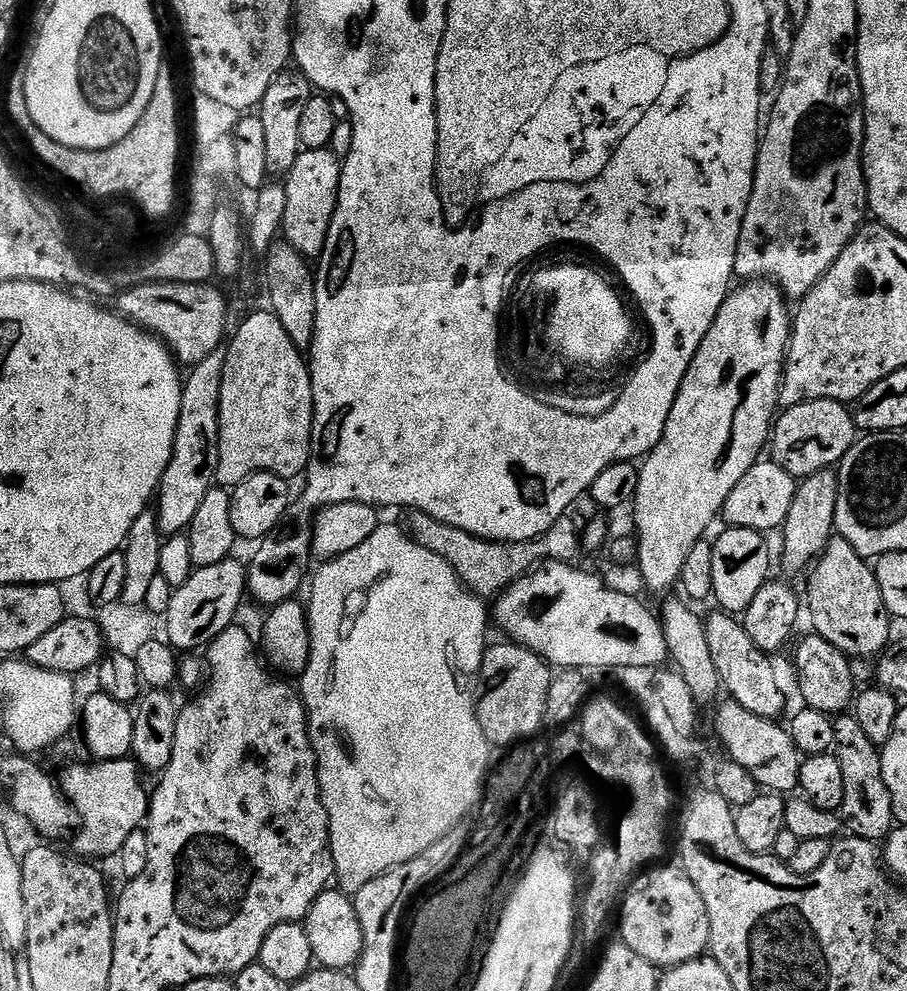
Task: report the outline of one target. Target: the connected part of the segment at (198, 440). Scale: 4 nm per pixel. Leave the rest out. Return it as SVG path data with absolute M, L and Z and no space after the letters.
M226 351L210 354L202 362L191 365L183 381L182 410L178 414L178 430L174 440L174 454L154 504L156 521L165 537L187 533L194 522L194 514L202 507L206 494L216 484L218 470L218 414L222 402L222 370L226 366Z

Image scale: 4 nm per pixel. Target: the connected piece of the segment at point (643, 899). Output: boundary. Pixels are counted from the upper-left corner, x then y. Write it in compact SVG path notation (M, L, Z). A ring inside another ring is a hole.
M673 866L673 868L660 868L657 867L655 870L657 872L652 872L648 876L648 881L645 882L644 885L641 886L640 889L637 890L637 892L632 892L629 894L628 897L625 895L622 900L622 906L624 902L624 909L620 912L620 936L619 939L624 943L626 947L628 947L630 950L634 950L634 954L638 954L638 958L646 958L646 962L650 962L657 970L667 970L670 968L677 968L678 966L682 966L686 962L690 962L691 960L699 960L701 956L705 955L709 951L708 943L710 942L710 914L706 914L706 902L702 902L702 894L698 894L698 886L694 886L694 882L690 882L690 878L683 870L681 870L679 867Z

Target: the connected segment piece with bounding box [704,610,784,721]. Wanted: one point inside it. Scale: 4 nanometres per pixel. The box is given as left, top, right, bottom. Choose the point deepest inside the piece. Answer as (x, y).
(747, 673)

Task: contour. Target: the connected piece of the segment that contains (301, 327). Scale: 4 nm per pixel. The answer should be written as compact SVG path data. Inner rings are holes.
M277 242L267 252L264 272L268 275L268 300L270 311L282 322L290 342L301 350L311 349L314 326L318 318L318 294L316 293L316 274L313 265L286 242Z

